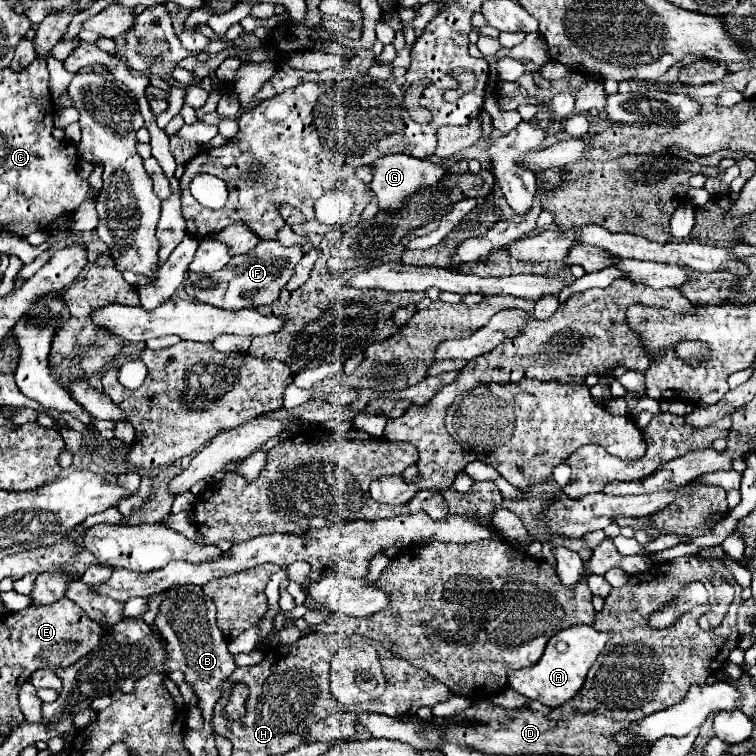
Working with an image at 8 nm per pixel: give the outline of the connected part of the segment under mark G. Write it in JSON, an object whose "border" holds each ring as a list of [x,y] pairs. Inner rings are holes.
{"border":[[[387,154],[387,156],[379,158],[375,164],[371,164],[371,174],[373,174],[371,188],[377,194],[379,202],[383,202],[383,204],[379,204],[379,208],[385,208],[385,210],[401,208],[407,196],[411,196],[419,186],[437,184],[437,180],[441,180],[453,164],[455,164],[453,158],[447,158],[445,162],[433,164],[429,160],[417,160],[417,158],[407,156],[407,154]]]}

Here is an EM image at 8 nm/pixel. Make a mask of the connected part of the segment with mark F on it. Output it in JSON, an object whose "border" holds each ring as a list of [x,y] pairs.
{"border":[[[259,240],[259,244],[251,252],[233,256],[225,268],[209,276],[201,272],[199,274],[189,272],[185,280],[185,290],[189,296],[225,310],[257,308],[263,304],[271,304],[279,298],[279,292],[293,276],[293,270],[301,258],[303,258],[303,248],[285,248],[277,240]]]}

